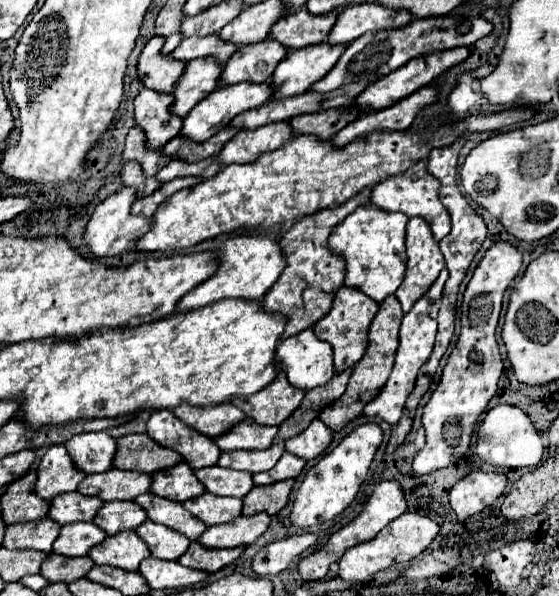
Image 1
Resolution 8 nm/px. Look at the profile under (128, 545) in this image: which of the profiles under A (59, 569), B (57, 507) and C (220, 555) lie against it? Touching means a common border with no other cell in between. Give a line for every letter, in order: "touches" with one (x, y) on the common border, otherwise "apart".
A: touches (91, 559)
B: apart
C: apart

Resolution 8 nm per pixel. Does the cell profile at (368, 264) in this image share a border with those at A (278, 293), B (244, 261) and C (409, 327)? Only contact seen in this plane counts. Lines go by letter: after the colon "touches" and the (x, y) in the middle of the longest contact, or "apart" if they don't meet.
A: touches (338, 252)
B: apart
C: apart

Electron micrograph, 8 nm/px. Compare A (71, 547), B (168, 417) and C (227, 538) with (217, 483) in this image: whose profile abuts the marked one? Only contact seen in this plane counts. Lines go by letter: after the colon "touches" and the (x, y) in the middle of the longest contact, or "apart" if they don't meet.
A: apart
B: touches (205, 467)
C: apart

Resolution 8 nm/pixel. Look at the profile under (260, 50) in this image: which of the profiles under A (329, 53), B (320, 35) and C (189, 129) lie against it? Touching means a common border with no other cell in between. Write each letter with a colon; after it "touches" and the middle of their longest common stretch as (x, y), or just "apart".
A: touches (278, 64)
B: touches (279, 42)
C: touches (245, 81)

